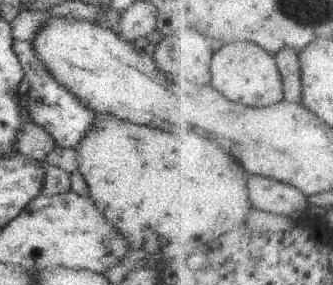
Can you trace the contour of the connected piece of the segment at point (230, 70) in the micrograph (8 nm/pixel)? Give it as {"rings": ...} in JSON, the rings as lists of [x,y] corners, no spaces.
{"rings":[[[237,42],[229,44],[223,50],[216,50],[216,56],[213,62],[213,82],[227,98],[233,98],[235,102],[251,107],[271,107],[286,100],[285,78],[277,62],[277,57],[264,46],[255,42]]]}

